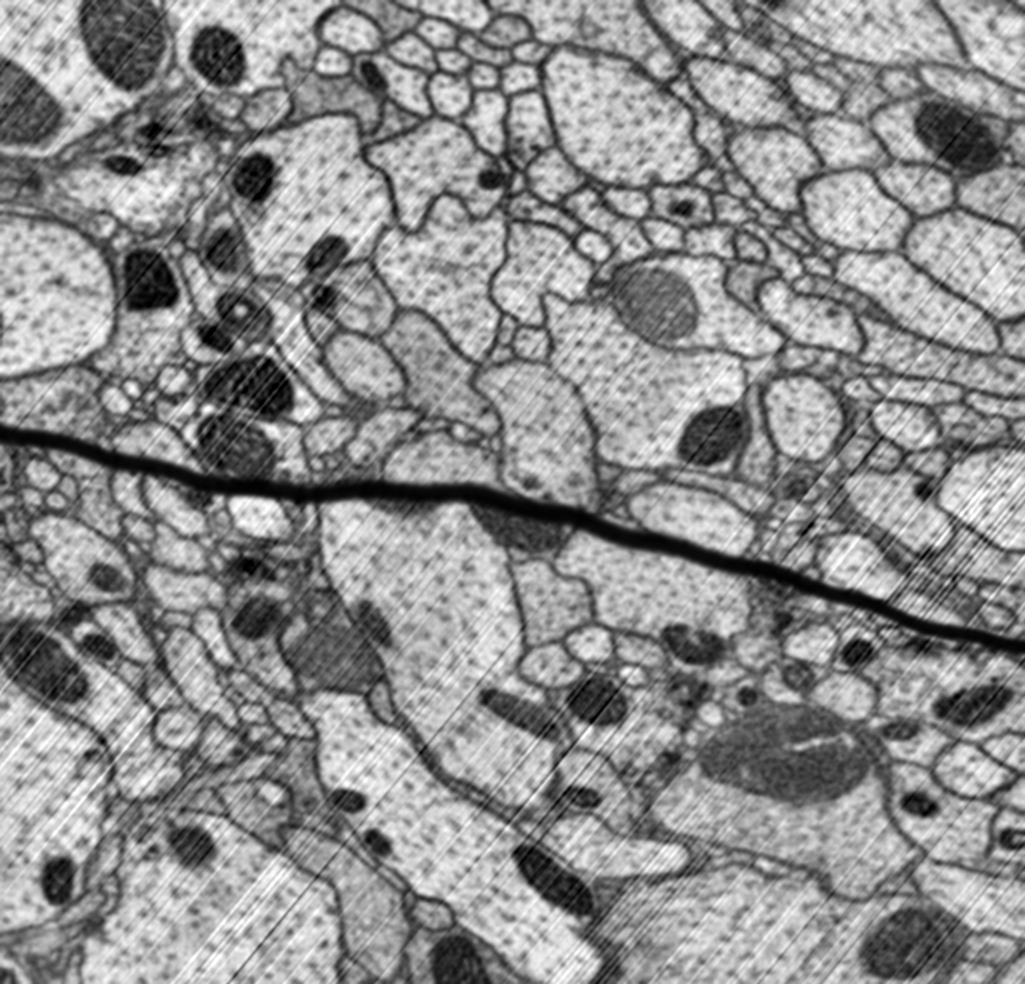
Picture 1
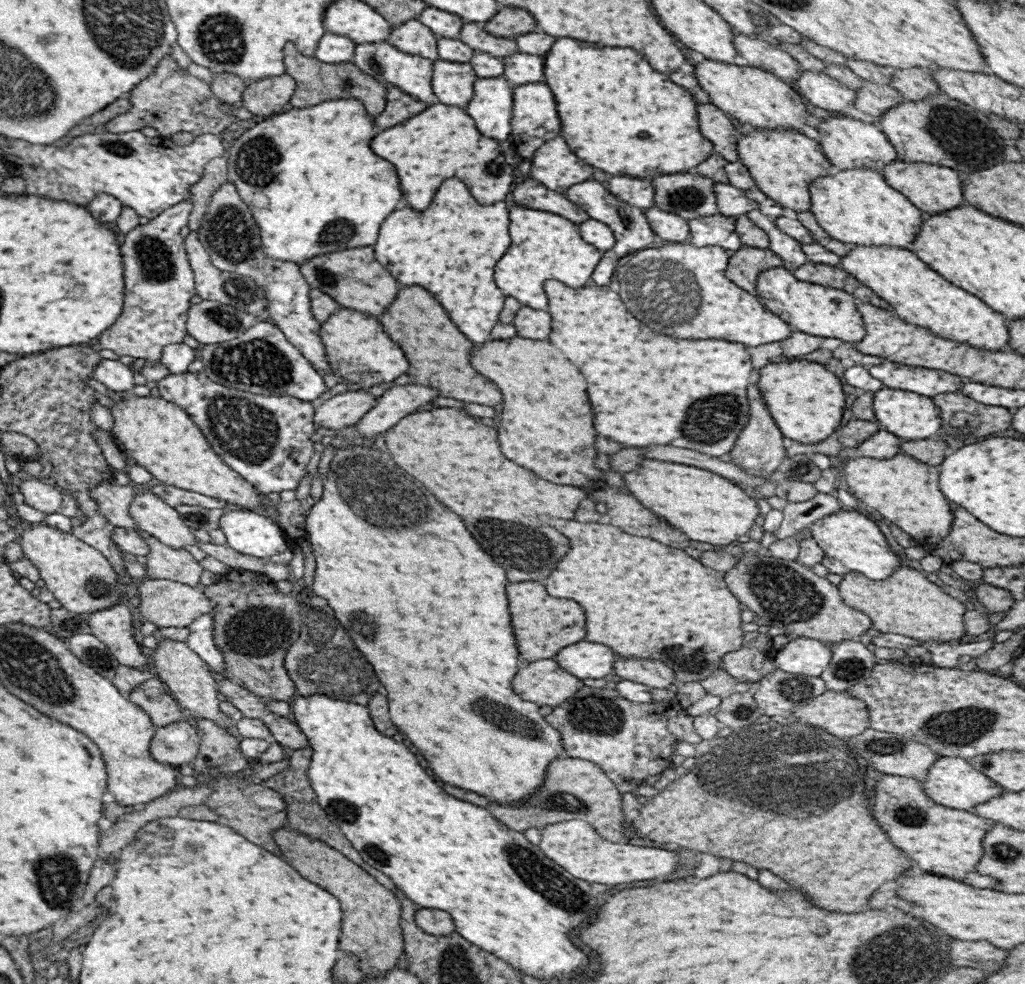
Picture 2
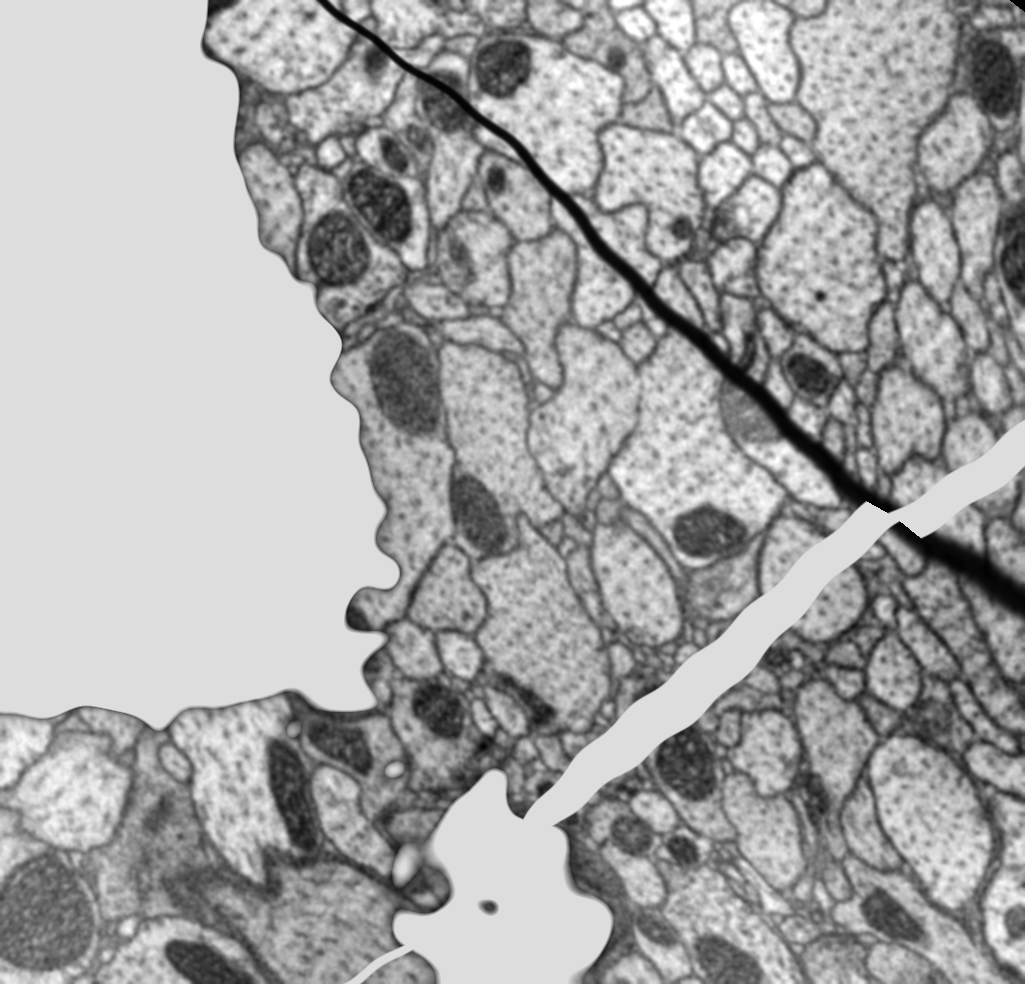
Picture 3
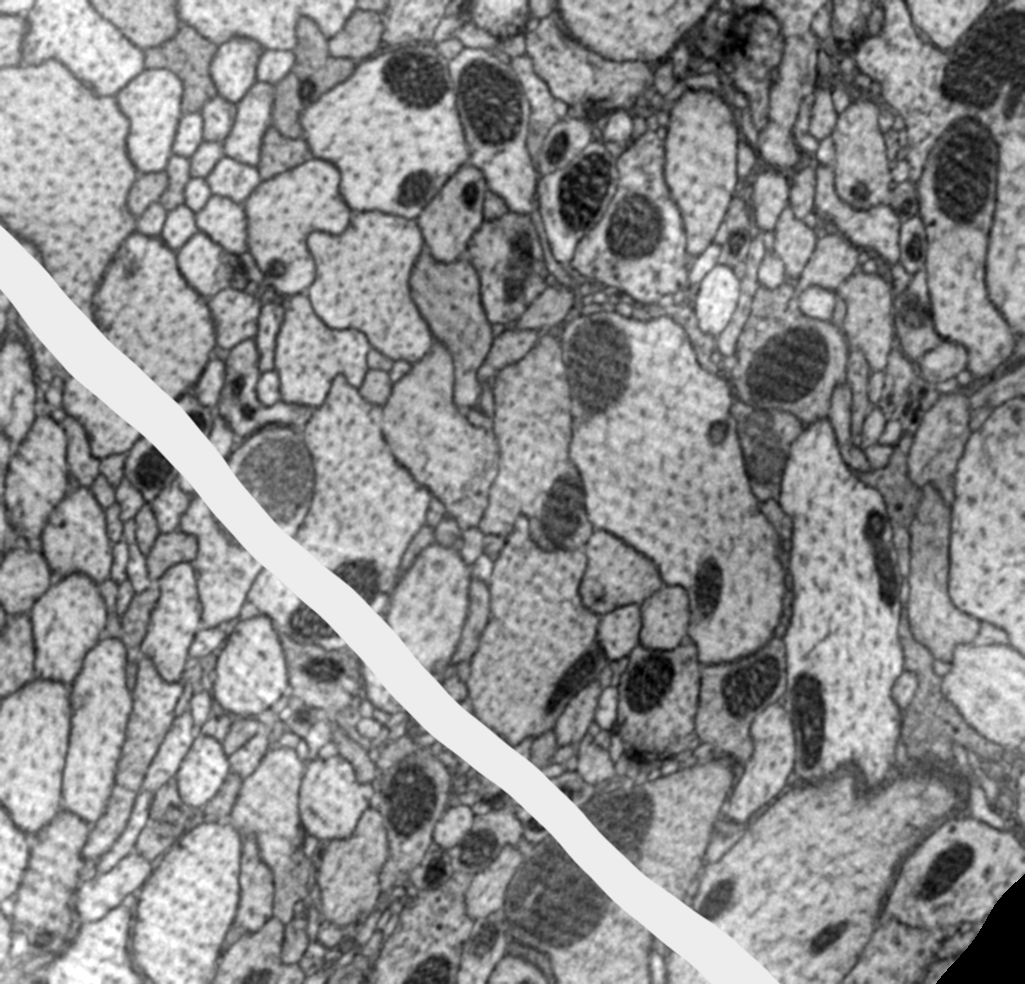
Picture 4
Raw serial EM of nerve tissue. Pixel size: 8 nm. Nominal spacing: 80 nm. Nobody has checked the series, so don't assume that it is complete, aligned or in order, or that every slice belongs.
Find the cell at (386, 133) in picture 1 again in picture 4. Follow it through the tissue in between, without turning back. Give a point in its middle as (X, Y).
(278, 154)

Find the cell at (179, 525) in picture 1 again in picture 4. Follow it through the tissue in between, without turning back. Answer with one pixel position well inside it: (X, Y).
(771, 192)

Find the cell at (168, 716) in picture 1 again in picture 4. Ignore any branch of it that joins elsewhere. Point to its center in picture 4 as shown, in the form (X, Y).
(945, 361)

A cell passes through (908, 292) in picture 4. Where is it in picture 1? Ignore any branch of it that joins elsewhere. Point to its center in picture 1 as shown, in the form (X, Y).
(159, 690)

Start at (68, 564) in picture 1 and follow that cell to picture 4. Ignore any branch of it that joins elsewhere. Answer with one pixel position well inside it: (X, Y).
(862, 179)

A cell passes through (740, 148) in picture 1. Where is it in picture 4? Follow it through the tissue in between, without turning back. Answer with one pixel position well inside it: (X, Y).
(76, 541)

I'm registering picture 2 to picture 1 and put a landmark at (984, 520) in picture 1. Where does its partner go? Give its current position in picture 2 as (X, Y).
(987, 506)

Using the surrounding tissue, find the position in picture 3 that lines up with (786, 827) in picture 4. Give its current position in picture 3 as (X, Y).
(343, 889)

